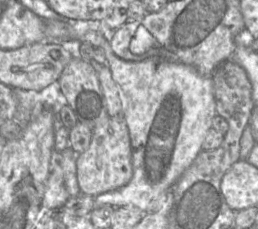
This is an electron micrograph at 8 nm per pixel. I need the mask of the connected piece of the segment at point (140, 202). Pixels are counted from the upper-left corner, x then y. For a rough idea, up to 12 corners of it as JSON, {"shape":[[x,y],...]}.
{"shape":[[99,31],[125,100],[133,176],[94,209],[154,212],[202,151],[212,79],[162,58],[126,61]]}

